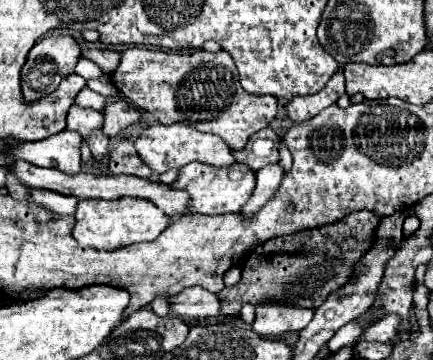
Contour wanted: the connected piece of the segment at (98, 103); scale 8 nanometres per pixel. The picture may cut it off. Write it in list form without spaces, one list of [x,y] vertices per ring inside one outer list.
[[[84,86],[84,88],[80,90],[80,94],[76,96],[76,100],[74,100],[74,102],[76,102],[78,106],[88,106],[88,108],[104,110],[104,106],[106,106],[108,98],[106,98],[106,96],[100,96],[100,94],[92,92],[88,86]]]

